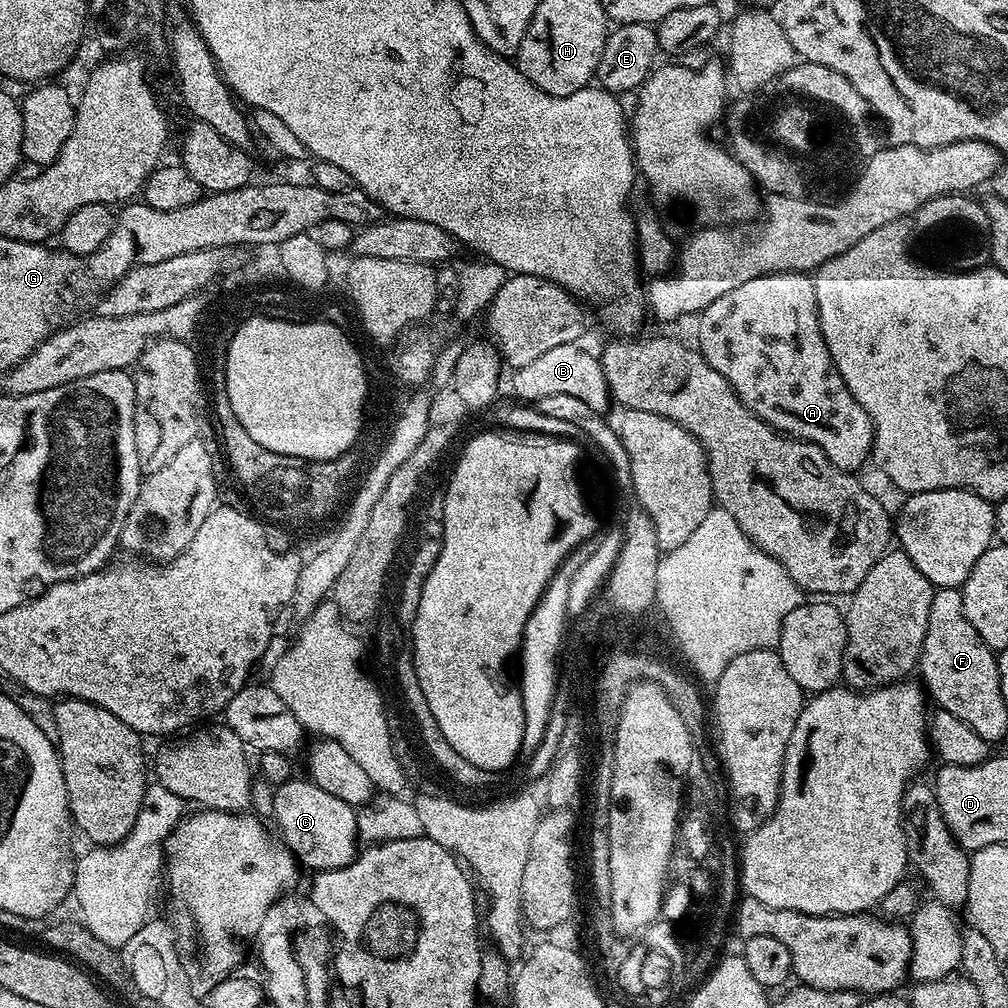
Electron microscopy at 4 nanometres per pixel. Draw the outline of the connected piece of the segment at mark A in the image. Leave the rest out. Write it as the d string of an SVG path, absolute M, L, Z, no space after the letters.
M772 272L768 276L750 278L750 282L742 282L742 286L730 290L730 294L722 294L722 298L714 298L714 302L710 302L710 306L706 306L703 312L699 313L697 320L700 320L696 324L697 342L695 341L695 343L698 345L698 350L706 358L706 362L710 362L710 366L714 366L714 370L718 370L718 374L722 374L722 378L726 378L730 382L734 394L738 394L740 401L755 416L762 418L762 422L766 422L773 430L785 436L793 436L795 440L805 440L818 446L818 450L822 450L822 454L826 454L826 458L830 458L833 466L842 469L843 472L855 473L869 463L872 455L872 423L866 410L862 410L862 406L858 406L854 394L850 394L842 374L838 374L838 370L830 358L830 350L826 346L824 335L820 329L816 281L811 275L803 272Z

